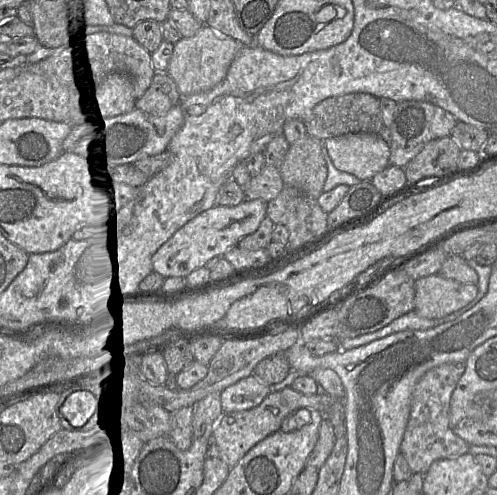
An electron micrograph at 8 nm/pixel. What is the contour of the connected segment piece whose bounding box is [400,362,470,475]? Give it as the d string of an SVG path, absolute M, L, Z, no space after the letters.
M463 362L447 363L429 370L416 384L411 400L409 421L400 453L414 473L426 474L436 460L454 458L469 452L470 445L451 429L451 397L466 368Z

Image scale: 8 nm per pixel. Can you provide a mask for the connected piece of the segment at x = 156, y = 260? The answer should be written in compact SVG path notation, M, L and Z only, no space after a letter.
M245 199L236 206L215 205L202 212L177 230L152 256L153 271L169 277L187 277L194 270L204 267L215 256L223 257L230 249L238 246L241 239L254 233L266 217L267 203L260 199Z

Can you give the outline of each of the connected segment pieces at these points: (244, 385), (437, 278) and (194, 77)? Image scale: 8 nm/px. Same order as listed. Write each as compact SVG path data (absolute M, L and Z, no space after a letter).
M254 375L241 379L220 393L223 413L255 408L270 392L270 387Z
M440 274L415 281L414 310L427 319L447 316L468 305L478 294L478 284L461 283Z
M205 24L194 36L181 38L174 45L166 73L174 80L182 97L209 91L224 80L242 46L246 45L219 35Z

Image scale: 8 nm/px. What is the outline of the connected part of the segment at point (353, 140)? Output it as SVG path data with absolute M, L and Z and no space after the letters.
M349 133L323 141L329 157L339 171L352 174L361 181L371 181L389 164L390 150L388 143L374 133Z

